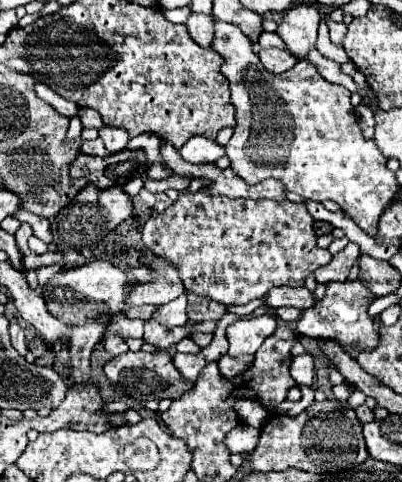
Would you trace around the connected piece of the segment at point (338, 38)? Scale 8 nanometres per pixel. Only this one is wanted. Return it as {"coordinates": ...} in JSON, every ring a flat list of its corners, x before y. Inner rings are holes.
{"coordinates":[[327,16,327,22,329,22,329,30,331,30,331,42,335,46,341,46,343,44,343,38,345,38,345,32,347,32,347,26,343,22,329,20,329,16]]}

